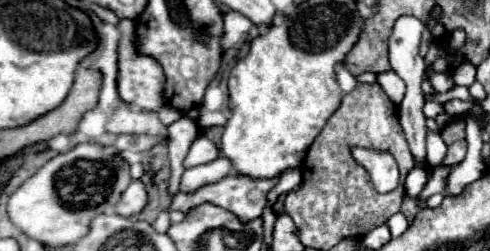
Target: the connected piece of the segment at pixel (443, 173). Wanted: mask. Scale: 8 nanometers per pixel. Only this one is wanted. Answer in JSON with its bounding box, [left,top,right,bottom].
[418,164,454,202]

